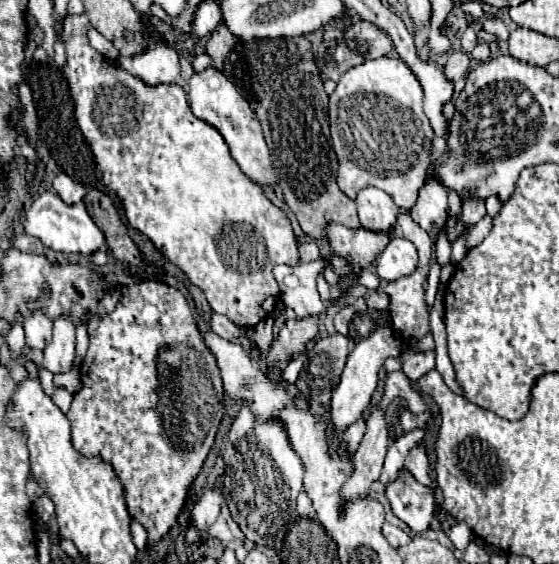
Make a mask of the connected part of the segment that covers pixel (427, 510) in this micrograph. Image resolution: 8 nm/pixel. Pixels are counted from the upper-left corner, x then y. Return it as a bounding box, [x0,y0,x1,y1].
[386,470,434,532]

